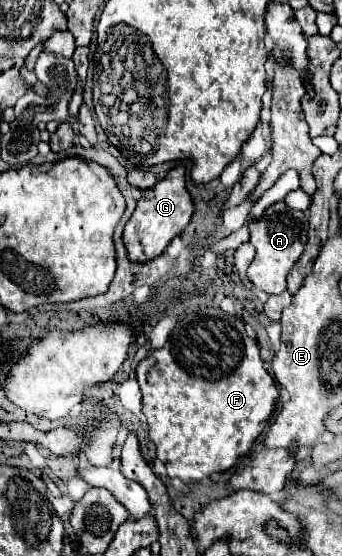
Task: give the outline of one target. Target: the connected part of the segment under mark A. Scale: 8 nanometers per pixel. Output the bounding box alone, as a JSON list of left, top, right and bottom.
[248,202,308,294]

